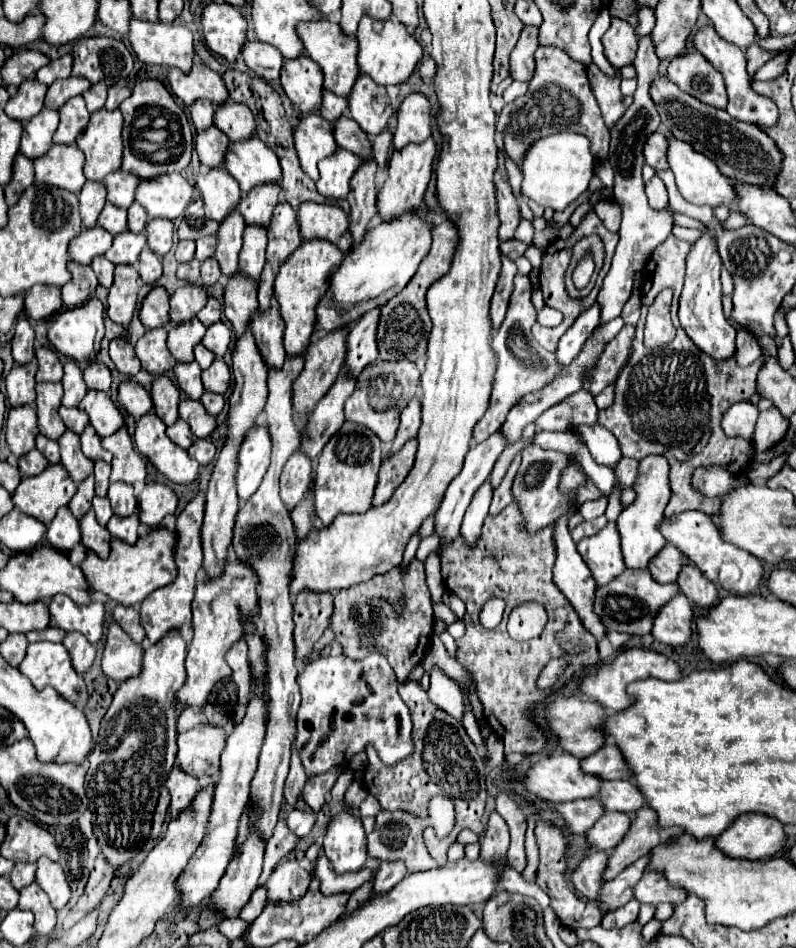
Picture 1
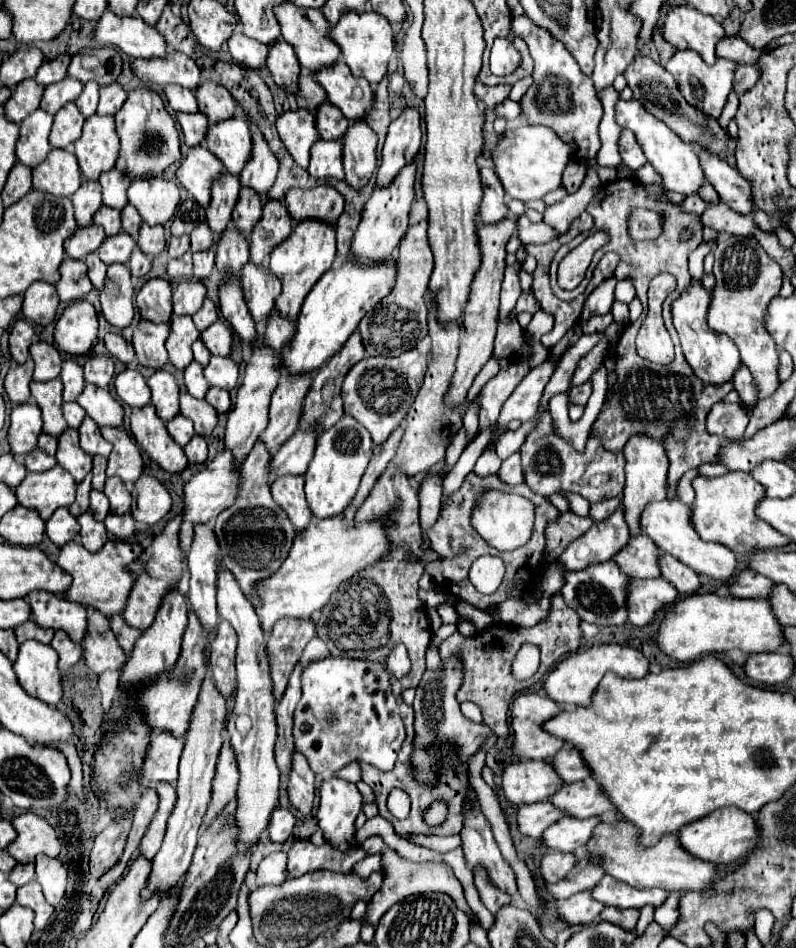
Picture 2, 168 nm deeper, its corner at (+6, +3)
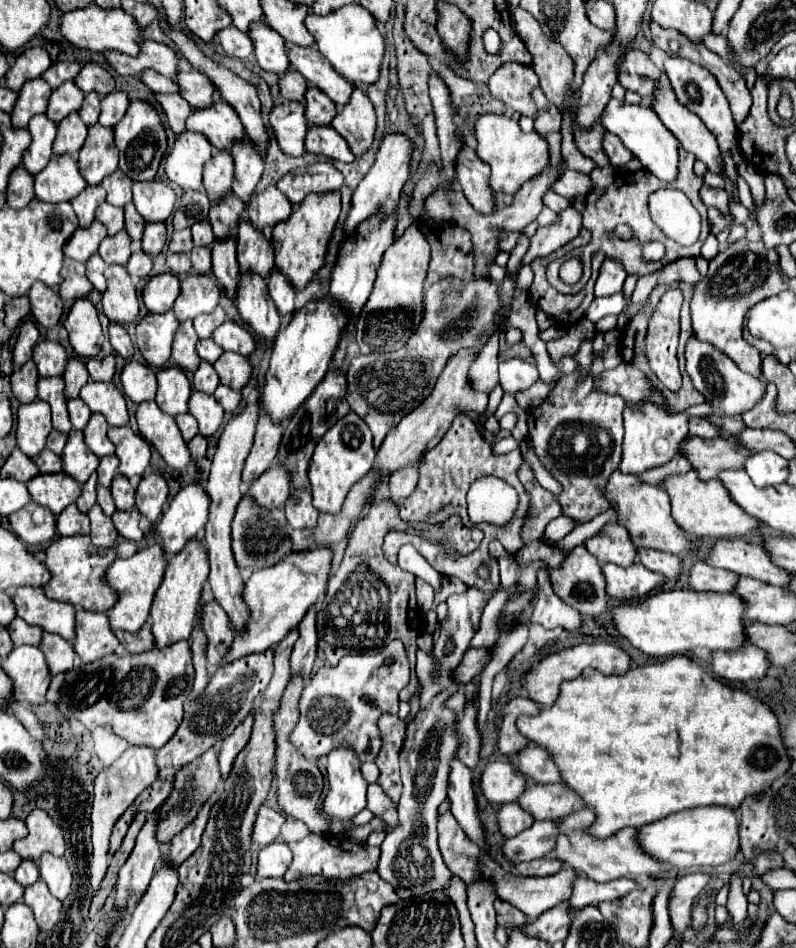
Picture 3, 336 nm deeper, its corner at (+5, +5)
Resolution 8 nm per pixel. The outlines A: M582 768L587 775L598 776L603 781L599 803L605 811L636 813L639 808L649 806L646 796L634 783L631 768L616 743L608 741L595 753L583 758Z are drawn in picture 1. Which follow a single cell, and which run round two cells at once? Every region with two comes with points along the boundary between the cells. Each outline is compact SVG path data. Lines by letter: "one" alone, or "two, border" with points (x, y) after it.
A: two, border (603, 781), (607, 779), (627, 779), (632, 781)

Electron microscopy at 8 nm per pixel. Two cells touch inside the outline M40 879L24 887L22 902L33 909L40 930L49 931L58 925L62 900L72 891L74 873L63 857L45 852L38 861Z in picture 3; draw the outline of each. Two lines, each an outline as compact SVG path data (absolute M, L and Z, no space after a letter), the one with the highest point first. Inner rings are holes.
M45 852L38 861L40 878L45 881L49 892L58 900L65 900L72 891L74 873L63 857Z
M40 878L33 885L24 887L22 902L33 909L35 922L40 930L53 930L58 925L62 900L58 900L49 892L43 879Z

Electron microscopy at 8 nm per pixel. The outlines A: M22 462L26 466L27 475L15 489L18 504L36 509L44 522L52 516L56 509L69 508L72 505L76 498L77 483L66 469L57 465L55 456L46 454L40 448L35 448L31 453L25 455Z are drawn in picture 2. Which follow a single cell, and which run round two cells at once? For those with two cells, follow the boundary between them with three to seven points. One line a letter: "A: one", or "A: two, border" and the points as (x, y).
A: two, border (56, 464), (47, 470), (27, 472)

